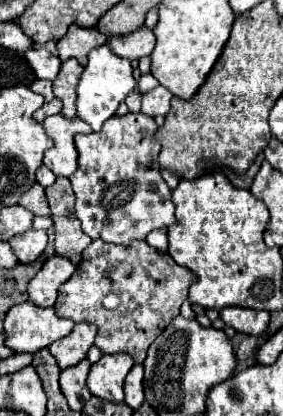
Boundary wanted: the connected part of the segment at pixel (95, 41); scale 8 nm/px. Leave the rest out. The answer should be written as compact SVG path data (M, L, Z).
M70 25L68 33L56 43L58 47L58 57L70 59L74 57L80 65L88 63L88 53L94 47L100 47L108 41L108 37L104 33L100 33L98 29L84 29L80 25Z

